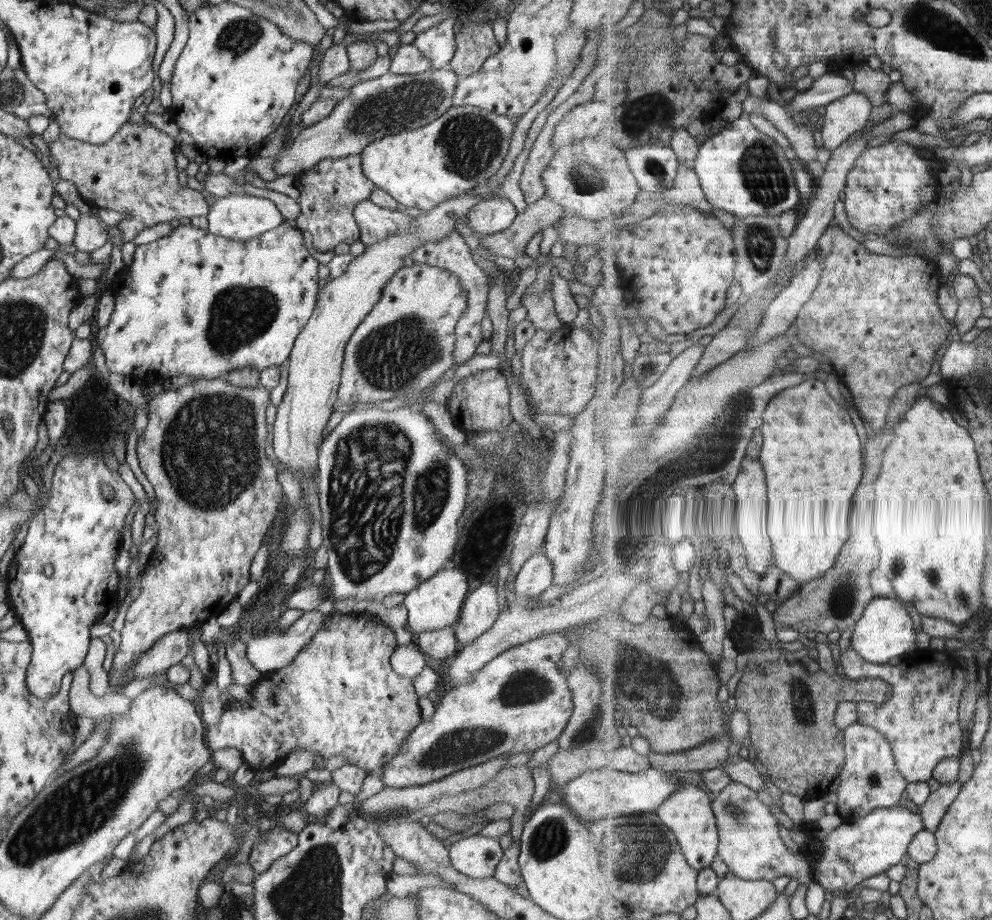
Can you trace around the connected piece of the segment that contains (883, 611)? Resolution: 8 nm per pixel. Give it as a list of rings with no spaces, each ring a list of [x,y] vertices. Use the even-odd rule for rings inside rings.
[[[876,597],[865,610],[865,615],[858,621],[854,628],[852,644],[870,662],[887,663],[898,656],[905,658],[918,649],[918,630],[914,616],[906,608],[902,600],[892,597]]]

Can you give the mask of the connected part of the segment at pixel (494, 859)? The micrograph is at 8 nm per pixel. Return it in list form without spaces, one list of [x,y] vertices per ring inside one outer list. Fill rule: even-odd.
[[[476,834],[463,838],[448,848],[452,866],[472,878],[488,878],[503,856],[498,839]]]

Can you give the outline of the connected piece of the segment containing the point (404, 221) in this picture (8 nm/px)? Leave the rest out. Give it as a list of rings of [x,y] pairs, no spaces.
[[[370,199],[356,205],[354,218],[361,230],[361,241],[365,246],[376,244],[393,232],[409,230],[413,217],[396,209],[385,209],[374,204]]]

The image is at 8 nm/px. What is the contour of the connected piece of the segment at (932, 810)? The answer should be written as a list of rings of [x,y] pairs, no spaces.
[[[960,781],[946,785],[942,784],[930,798],[930,801],[920,806],[920,812],[928,829],[936,834],[938,833],[952,806],[961,797],[964,788],[964,783]]]

